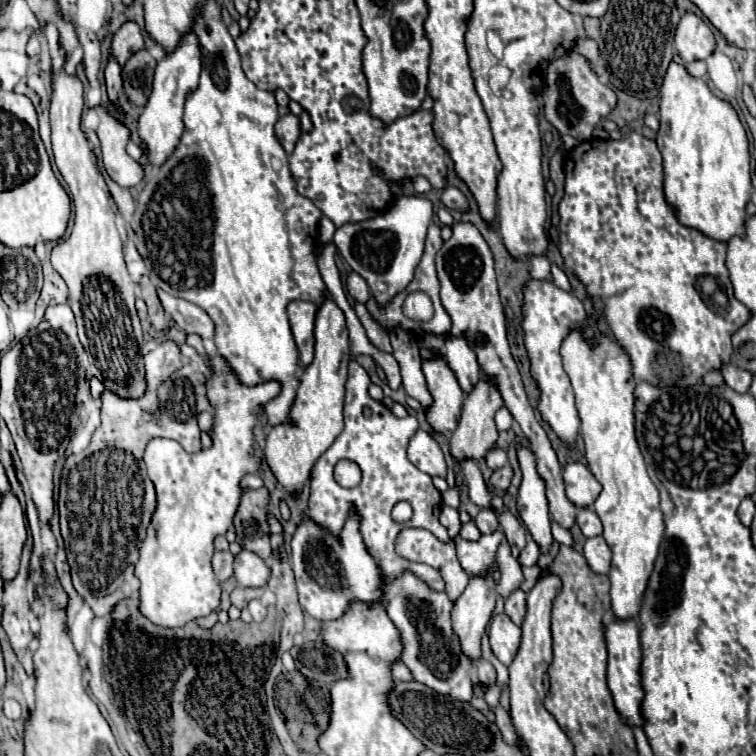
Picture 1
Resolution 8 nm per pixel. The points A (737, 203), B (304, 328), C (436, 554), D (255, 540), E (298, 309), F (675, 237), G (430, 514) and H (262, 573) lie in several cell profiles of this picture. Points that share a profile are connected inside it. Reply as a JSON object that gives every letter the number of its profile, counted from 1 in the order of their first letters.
{"A":1,"B":2,"C":3,"D":4,"E":2,"F":5,"G":6,"H":7}

